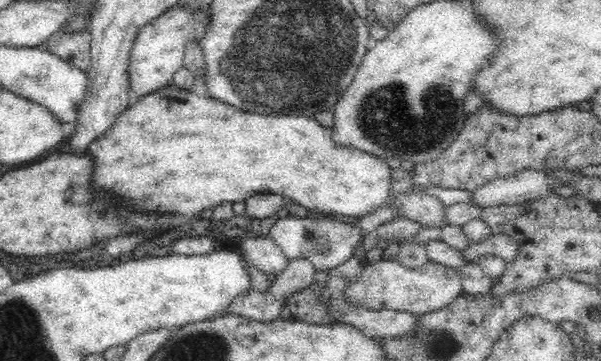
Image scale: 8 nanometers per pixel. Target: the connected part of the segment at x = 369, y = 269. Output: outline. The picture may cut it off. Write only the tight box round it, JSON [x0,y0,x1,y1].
[346,259,463,316]

